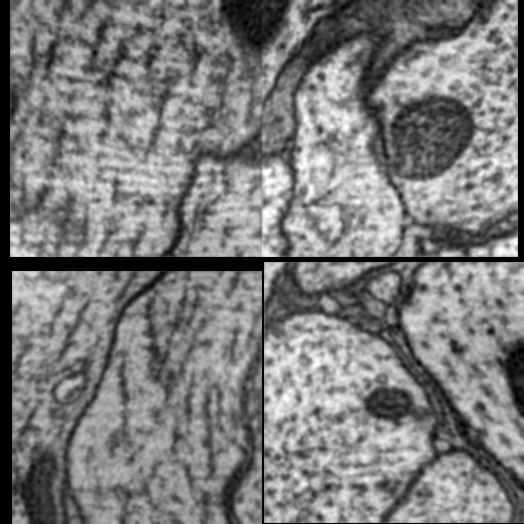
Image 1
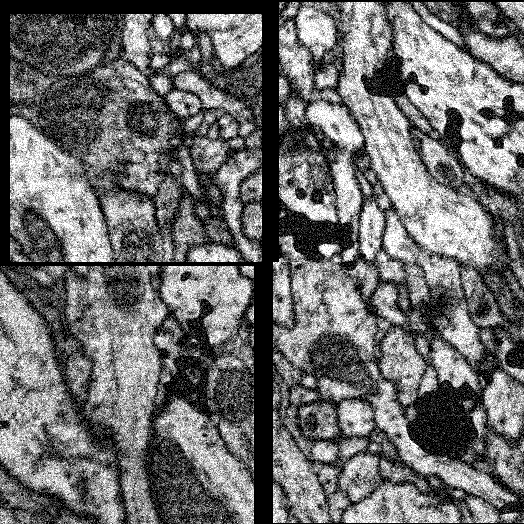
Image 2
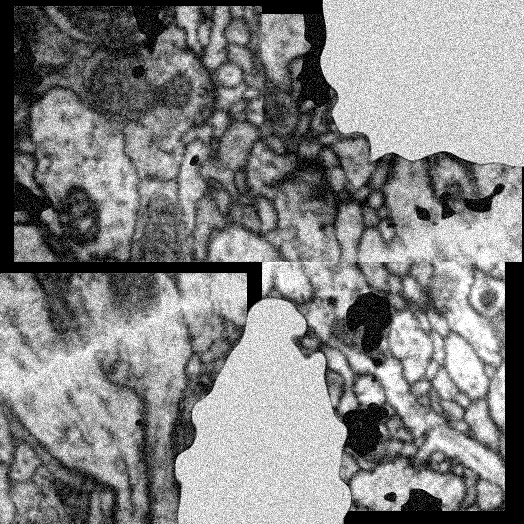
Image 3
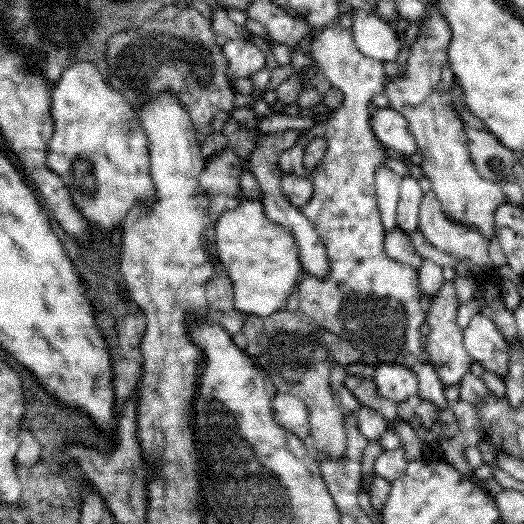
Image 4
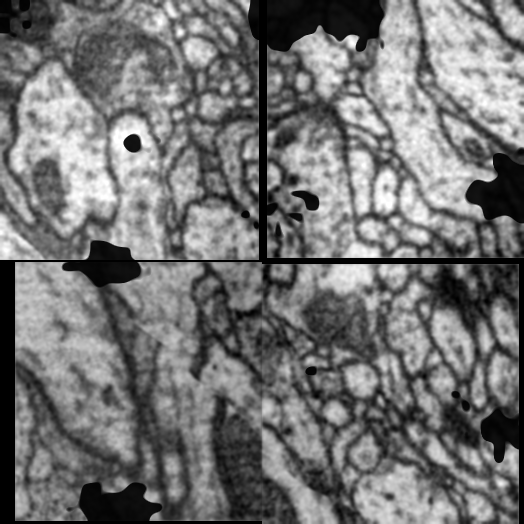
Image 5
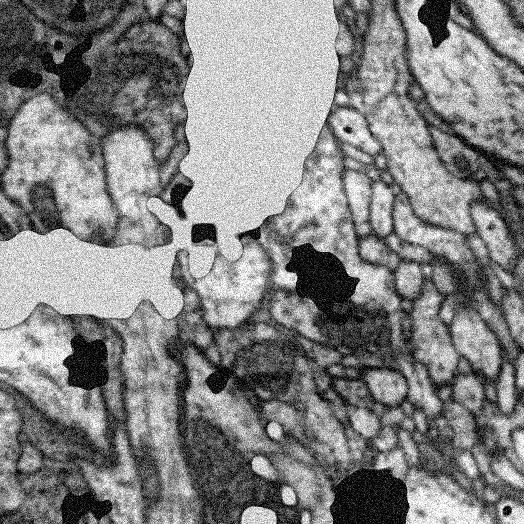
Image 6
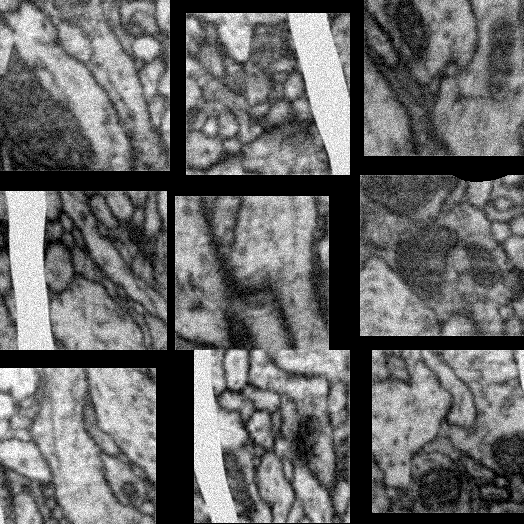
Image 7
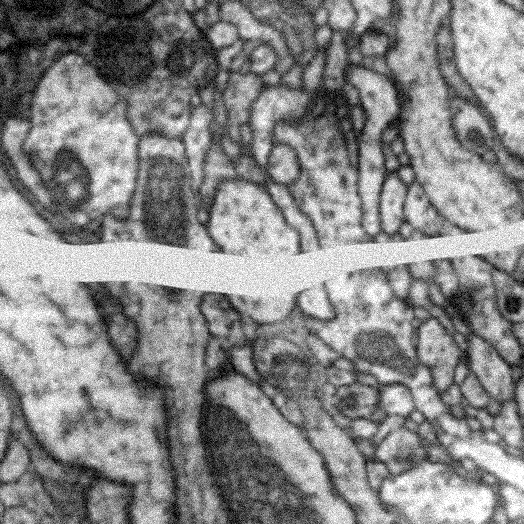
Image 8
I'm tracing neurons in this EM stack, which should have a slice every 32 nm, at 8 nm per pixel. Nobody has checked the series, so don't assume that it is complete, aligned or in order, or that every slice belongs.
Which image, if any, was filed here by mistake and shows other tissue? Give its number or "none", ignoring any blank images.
1

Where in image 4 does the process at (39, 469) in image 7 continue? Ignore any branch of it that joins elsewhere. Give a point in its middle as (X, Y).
(391, 128)

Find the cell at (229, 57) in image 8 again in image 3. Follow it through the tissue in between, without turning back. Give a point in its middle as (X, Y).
(226, 97)

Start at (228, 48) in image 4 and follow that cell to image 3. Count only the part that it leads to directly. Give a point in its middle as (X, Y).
(230, 75)

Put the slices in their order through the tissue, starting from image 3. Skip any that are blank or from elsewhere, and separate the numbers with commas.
3, 8, 2, 7, 5, 6, 4

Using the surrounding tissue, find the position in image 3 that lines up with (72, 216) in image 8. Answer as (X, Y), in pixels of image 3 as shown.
(77, 250)

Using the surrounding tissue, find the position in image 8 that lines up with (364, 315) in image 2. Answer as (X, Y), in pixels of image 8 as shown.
(400, 305)

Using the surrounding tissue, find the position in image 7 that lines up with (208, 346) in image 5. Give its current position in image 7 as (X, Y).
(322, 219)

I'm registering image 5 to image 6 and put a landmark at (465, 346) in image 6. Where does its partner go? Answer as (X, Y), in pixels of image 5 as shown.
(441, 337)

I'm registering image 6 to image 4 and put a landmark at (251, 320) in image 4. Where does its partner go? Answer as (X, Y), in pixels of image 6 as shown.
(220, 332)

